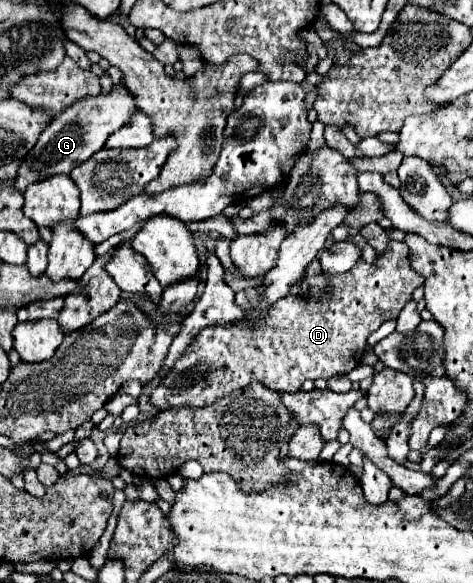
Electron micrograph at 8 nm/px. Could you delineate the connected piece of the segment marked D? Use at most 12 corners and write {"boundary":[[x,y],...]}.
{"boundary":[[405,242],[261,326],[207,326],[149,392],[207,406],[359,366],[425,278]]}

